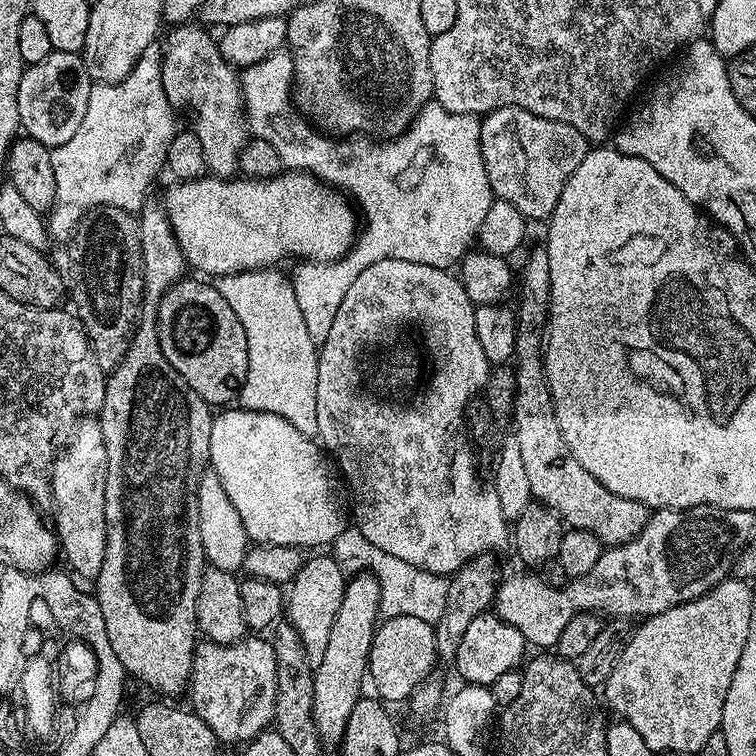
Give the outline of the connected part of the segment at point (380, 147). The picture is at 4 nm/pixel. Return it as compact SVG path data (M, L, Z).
M287 47L243 69L239 77L249 133L257 140L268 140L270 146L278 150L280 164L285 169L308 172L347 194L362 217L356 243L341 260L305 260L297 263L297 268L290 272L294 298L298 298L306 330L317 346L326 342L326 334L330 334L330 326L334 326L334 314L338 314L338 306L342 306L346 290L350 290L354 278L358 278L366 266L386 258L402 258L402 262L422 262L422 266L451 269L468 255L482 226L482 218L486 218L486 210L490 210L494 199L480 153L480 120L477 117L454 114L441 104L429 102L408 131L389 139L387 143L376 138L337 138L319 131L297 109L290 95L294 88L294 69L292 54Z

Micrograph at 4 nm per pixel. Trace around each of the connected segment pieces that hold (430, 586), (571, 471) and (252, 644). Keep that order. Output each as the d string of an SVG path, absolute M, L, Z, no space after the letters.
M354 526L344 528L342 534L331 545L330 550L345 573L369 570L376 578L380 586L380 613L385 619L414 616L434 624L442 616L446 608L446 595L449 589L447 577L411 566L410 562L405 562L402 558L395 557L394 554L380 550Z
M540 246L528 256L524 264L524 273L518 276L518 292L520 288L520 301L514 304L516 313L516 355L514 357L514 375L516 377L516 391L512 393L512 407L510 417L516 423L514 438L518 442L518 450L522 450L522 459L526 465L526 475L530 481L533 501L545 504L548 508L559 514L569 529L580 529L583 524L588 526L590 534L600 540L601 545L629 544L637 536L639 530L630 528L630 514L632 514L632 501L626 504L626 498L606 490L590 470L582 467L582 462L570 454L570 446L562 438L562 430L558 430L556 406L552 403L552 389L544 374L544 361L542 349L546 343L546 329L548 326L548 307L550 306L550 258L547 247Z
M248 638L234 644L197 643L192 656L190 708L214 730L217 740L247 742L265 731L276 718L277 690L278 662L271 639Z

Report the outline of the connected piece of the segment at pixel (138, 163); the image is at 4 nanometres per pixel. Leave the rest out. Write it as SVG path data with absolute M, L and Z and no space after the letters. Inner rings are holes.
M159 47L147 48L130 70L130 74L126 74L126 78L122 78L117 84L93 83L90 102L86 102L86 118L82 118L82 126L78 126L78 131L74 138L70 138L70 142L52 149L56 197L46 220L46 228L61 242L71 237L76 223L92 208L107 206L136 214L149 199L148 187L151 186L152 179L159 174L160 168L162 172L165 167L168 147L178 131L175 116L177 113L174 111L174 105L168 100L160 77L161 59L162 52Z

